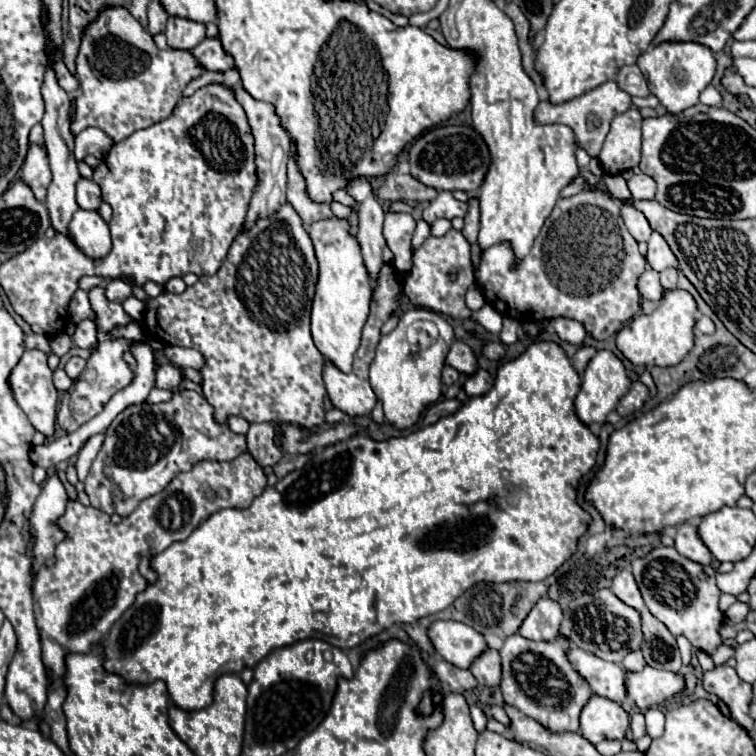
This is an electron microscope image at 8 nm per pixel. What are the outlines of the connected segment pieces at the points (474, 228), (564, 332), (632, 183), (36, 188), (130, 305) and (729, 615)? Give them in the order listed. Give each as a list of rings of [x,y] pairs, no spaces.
[[[471,196],[467,202],[469,202],[469,210],[467,210],[465,226],[461,232],[473,244],[473,242],[477,242],[477,232],[479,232],[479,200],[475,196]]]
[[[563,317],[553,318],[551,326],[555,328],[555,332],[559,334],[561,340],[567,340],[575,346],[581,346],[587,335],[584,326],[579,324],[577,320],[569,320],[569,318]]]
[[[635,174],[629,182],[627,182],[631,194],[635,200],[653,200],[655,198],[655,180],[647,174]]]
[[[31,144],[25,164],[23,164],[23,180],[31,186],[35,198],[39,202],[45,200],[47,186],[51,184],[51,168],[47,160],[47,148],[43,144]]]
[[[131,296],[131,298],[127,298],[127,300],[123,302],[123,308],[125,308],[125,312],[127,312],[133,320],[141,322],[141,320],[143,320],[143,312],[145,312],[145,308],[147,308],[147,302]]]
[[[735,602],[727,612],[725,612],[725,624],[739,624],[747,618],[749,606],[743,602]]]

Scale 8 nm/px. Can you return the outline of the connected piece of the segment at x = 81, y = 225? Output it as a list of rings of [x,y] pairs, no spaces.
[[[79,208],[69,224],[69,230],[77,248],[91,258],[103,258],[111,250],[109,226],[97,210]]]

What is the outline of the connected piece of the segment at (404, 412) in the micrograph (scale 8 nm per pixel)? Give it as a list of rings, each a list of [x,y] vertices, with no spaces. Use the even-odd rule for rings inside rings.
[[[411,308],[401,314],[397,328],[381,336],[375,360],[371,364],[371,386],[377,398],[383,402],[385,418],[395,428],[409,428],[419,420],[425,406],[441,398],[441,370],[445,366],[445,354],[453,342],[453,328],[449,322],[427,308]]]

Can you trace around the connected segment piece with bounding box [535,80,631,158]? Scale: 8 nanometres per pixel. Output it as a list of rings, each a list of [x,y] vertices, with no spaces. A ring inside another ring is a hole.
[[[613,80],[569,100],[569,102],[563,102],[563,104],[551,104],[548,100],[548,94],[544,85],[538,86],[539,92],[539,106],[535,108],[535,122],[537,124],[565,124],[569,128],[575,130],[575,136],[577,136],[577,142],[579,146],[591,156],[591,158],[597,158],[599,152],[601,152],[601,146],[603,146],[603,140],[609,132],[609,124],[611,120],[617,116],[617,114],[623,114],[625,110],[629,110],[631,106],[631,96],[627,92],[623,92]]]

